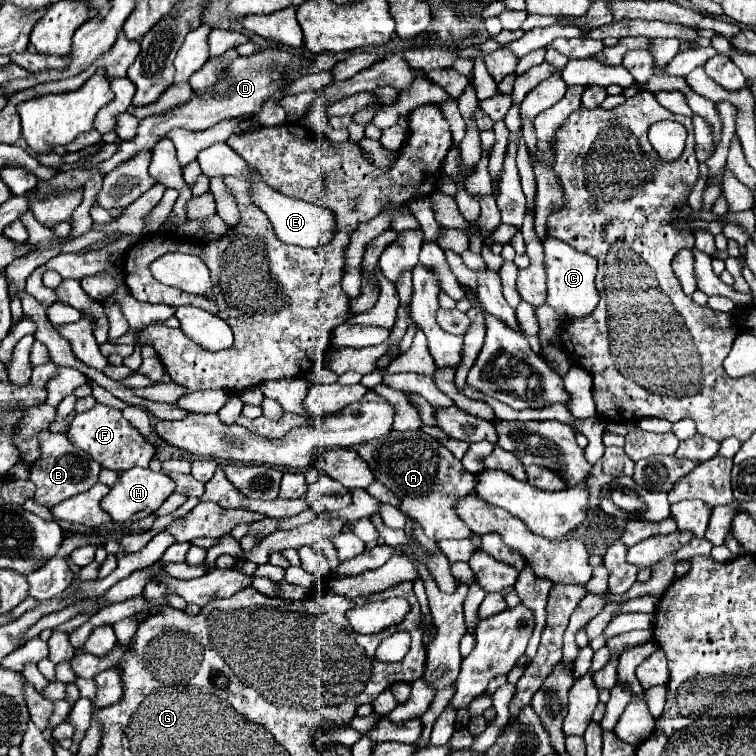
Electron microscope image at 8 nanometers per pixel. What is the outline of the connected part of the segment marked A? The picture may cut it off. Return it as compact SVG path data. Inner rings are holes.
M389 430L377 440L357 444L355 450L369 464L375 478L401 498L399 510L409 518L415 518L431 540L471 536L471 530L453 512L453 504L457 498L475 492L477 478L475 474L465 472L461 462L425 430Z

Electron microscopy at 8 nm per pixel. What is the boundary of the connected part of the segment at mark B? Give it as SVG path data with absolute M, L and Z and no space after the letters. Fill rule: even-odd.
M41 430L39 442L41 442L41 456L31 466L31 480L37 486L37 492L35 492L35 498L33 498L35 502L51 508L53 504L59 504L61 500L65 500L73 494L81 494L81 492L89 490L97 482L101 466L87 452L75 448L65 434Z

